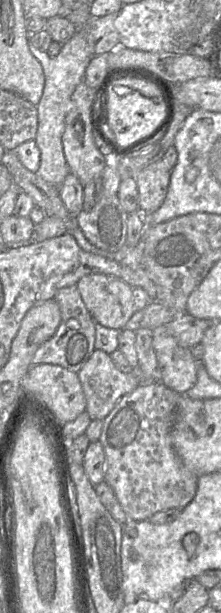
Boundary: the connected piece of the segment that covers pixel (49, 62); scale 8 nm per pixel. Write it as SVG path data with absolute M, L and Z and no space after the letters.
M78 30L68 42L62 44L60 53L55 57L50 57L47 51L35 47L30 38L28 45L30 52L42 66L45 82L42 97L37 104L38 129L35 142L41 155L37 174L52 185L60 185L70 172L62 146L63 120L72 93L84 79L86 68L93 53L93 45L89 44L85 36Z

